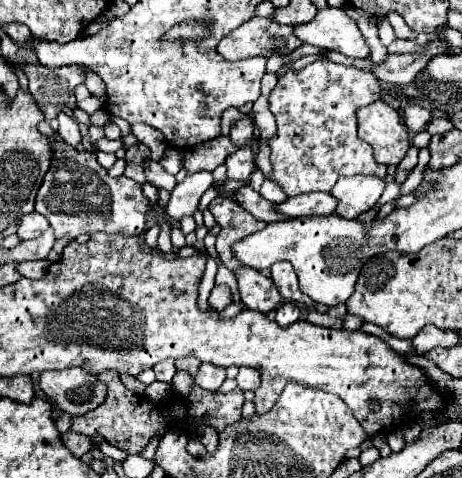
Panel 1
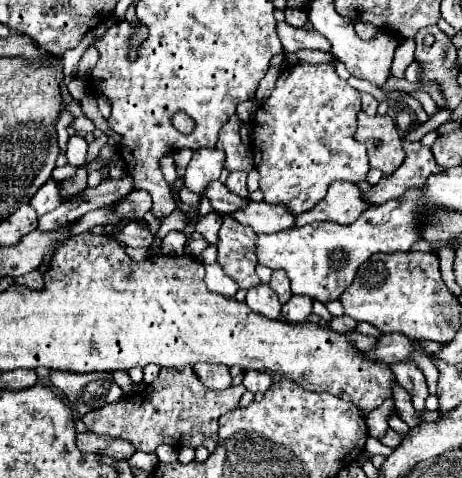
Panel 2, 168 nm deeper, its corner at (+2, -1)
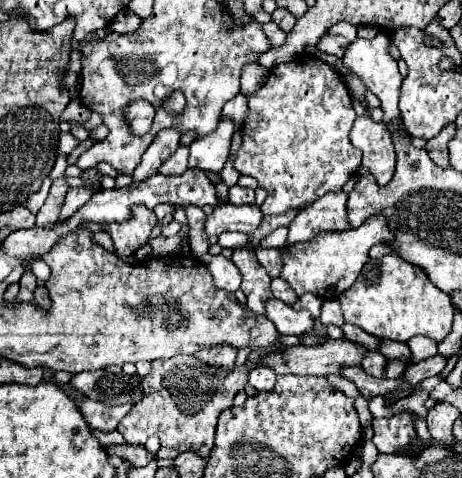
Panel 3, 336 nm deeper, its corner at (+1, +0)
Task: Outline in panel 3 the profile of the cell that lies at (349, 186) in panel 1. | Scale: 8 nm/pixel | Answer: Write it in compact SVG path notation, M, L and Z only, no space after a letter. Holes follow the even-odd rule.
M325 193L313 205L303 207L289 223L287 245L313 239L319 231L343 231L349 229L347 219L347 193Z

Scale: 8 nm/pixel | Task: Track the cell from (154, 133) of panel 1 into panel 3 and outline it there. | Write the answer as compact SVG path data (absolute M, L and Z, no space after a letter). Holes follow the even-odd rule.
M61 175L59 179L55 179L55 185L51 187L45 205L37 213L37 225L53 225L53 221L59 219L59 211L65 203L65 195L69 191L69 185L65 180L66 175Z

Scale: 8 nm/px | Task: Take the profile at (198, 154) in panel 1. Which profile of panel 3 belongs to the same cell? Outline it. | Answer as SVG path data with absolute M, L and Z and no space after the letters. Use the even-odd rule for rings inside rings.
M239 93L233 101L229 101L227 105L225 105L225 109L223 109L223 115L225 117L229 117L233 123L235 123L235 127L237 129L241 129L241 125L243 125L243 119L245 119L245 115L247 115L247 97L243 95L243 93Z

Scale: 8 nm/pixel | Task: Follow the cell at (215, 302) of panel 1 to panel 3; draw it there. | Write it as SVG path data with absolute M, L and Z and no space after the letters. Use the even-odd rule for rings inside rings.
M205 255L201 257L203 265L207 265L207 269L213 275L213 283L217 289L235 293L241 285L241 273L237 271L237 267L231 263L231 259L223 257L223 255Z

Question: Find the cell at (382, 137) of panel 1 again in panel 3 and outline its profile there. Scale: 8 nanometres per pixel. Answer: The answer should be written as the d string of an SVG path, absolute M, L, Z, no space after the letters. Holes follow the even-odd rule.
M363 115L355 119L351 129L351 143L363 151L363 167L367 167L379 185L387 185L395 173L395 149L383 121L373 121Z

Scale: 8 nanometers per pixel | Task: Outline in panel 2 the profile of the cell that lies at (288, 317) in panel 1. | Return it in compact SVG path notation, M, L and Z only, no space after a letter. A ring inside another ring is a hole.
M292 296L288 304L282 306L282 314L286 320L294 322L294 324L300 324L300 322L306 322L312 314L312 298L308 296Z

